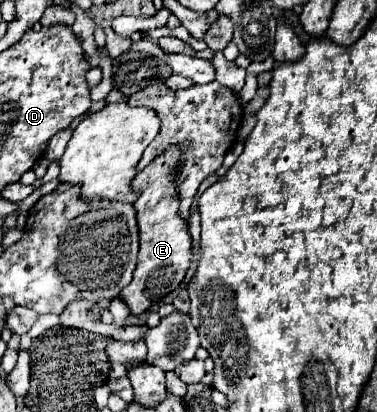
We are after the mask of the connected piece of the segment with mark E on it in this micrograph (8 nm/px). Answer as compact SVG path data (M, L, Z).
M171 148L165 156L159 156L153 164L149 164L143 172L135 176L131 182L133 190L139 194L135 200L137 210L137 226L139 226L139 260L135 268L135 276L131 284L127 284L119 298L127 304L133 316L145 314L153 304L157 304L167 292L177 288L189 268L191 262L191 236L187 232L187 222L179 218L179 200L175 196L175 168L179 162L179 150Z

